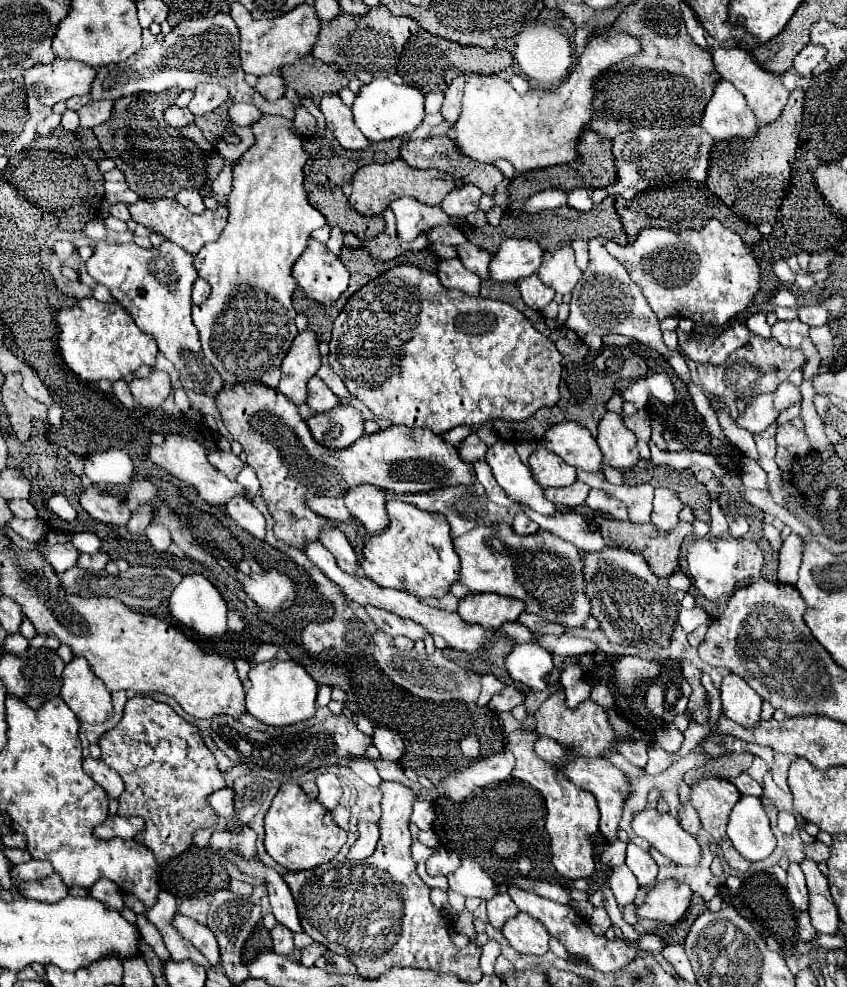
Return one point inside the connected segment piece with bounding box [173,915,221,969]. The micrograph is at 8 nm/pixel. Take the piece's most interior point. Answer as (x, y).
(201, 936)

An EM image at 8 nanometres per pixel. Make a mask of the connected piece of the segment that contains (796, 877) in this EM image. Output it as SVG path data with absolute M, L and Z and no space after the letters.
M789 863L787 869L787 893L791 903L801 909L807 911L807 885L805 885L805 877L803 871L799 867L799 863Z

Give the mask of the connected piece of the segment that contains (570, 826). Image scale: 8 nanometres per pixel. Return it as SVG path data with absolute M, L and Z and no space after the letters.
M511 733L505 737L505 747L517 759L517 763L513 767L513 777L539 789L541 795L545 797L545 805L547 805L545 829L551 840L551 861L557 869L557 873L561 873L563 877L571 880L589 877L595 870L591 835L595 835L599 831L599 807L597 807L593 793L579 789L573 781L567 781L567 777L557 769L557 765L551 765L549 761L543 761L541 757L537 757L537 753L533 749L521 747L517 733Z

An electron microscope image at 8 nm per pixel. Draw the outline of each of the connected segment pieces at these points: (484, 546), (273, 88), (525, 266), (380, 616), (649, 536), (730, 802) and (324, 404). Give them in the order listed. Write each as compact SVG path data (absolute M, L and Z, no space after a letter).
M507 523L479 525L471 533L453 539L455 553L461 557L459 581L471 589L471 593L499 593L517 597L525 603L527 613L535 613L547 621L565 625L567 629L581 627L589 617L591 603L585 597L583 563L579 549L571 543L537 531L533 535L517 535Z
M277 73L263 75L263 77L257 79L253 89L257 93L261 93L267 101L275 101L275 99L279 99L283 95L283 79Z
M507 239L491 259L491 281L517 281L537 273L543 261L543 249L535 241Z
M367 605L365 609L367 609L369 617L377 623L377 627L383 629L391 637L405 635L405 637L409 637L413 641L419 641L419 639L425 639L425 635L427 635L427 629L423 629L423 625L419 625L419 623L415 623L411 619L403 619L403 617L399 617L395 613L387 613L387 611L375 609L371 605Z
M601 515L595 517L595 523L601 529L605 545L621 547L621 549L627 549L627 551L633 551L633 553L641 553L643 559L651 565L651 569L657 577L669 577L671 575L667 579L671 591L687 591L689 589L689 585L691 585L689 577L683 571L677 571L677 557L679 557L679 547L683 543L685 535L693 529L691 523L679 521L679 525L673 531L659 531L659 529L655 529L653 523L639 525L639 523L631 523L631 521L617 521L617 519L611 519L611 517L601 517Z
M719 777L703 779L691 787L691 801L701 817L701 827L719 843L723 851L723 859L733 869L747 871L751 863L735 851L735 847L731 845L725 833L731 809L735 807L739 797L741 793L737 791L737 787L731 781Z
M313 375L313 377L309 379L307 405L309 405L315 413L325 413L325 411L333 409L335 405L339 405L339 399L337 399L337 395L335 395L317 375Z

